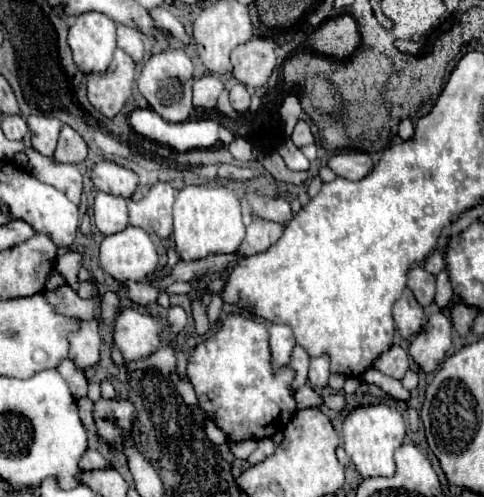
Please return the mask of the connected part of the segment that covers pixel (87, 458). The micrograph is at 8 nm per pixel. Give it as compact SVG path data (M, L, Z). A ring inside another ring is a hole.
M88 449L88 451L80 457L78 467L82 467L82 469L108 469L110 465L108 465L108 461L106 461L98 451Z

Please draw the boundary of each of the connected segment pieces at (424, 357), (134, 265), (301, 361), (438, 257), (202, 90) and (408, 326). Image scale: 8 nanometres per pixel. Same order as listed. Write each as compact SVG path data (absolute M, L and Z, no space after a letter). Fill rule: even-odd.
M440 311L434 313L428 319L426 327L412 339L410 357L422 371L432 373L438 369L450 347L452 347L452 323Z
M130 225L102 241L100 263L116 281L142 283L156 273L158 253L150 235L144 229Z
M300 345L294 347L292 351L292 359L288 363L288 369L292 369L296 373L290 389L292 391L298 391L304 383L306 383L306 373L308 373L308 363L310 363L310 357L304 353L304 349Z
M440 251L430 253L430 255L426 257L426 261L424 261L424 269L426 269L428 273L432 273L432 275L438 275L438 273L444 269L444 259L442 259L442 253L440 253Z
M214 75L196 79L194 81L194 107L214 109L222 91L224 91L224 83Z
M410 289L402 291L402 297L394 303L392 315L394 315L394 321L396 321L396 329L400 331L400 335L404 339L414 337L422 329L424 311L418 305L418 301L414 299L414 295L412 295Z

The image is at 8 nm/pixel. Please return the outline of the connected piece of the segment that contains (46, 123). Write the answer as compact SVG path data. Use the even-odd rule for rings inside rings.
M28 117L28 127L32 133L32 147L46 155L52 157L56 151L56 143L58 143L58 135L62 129L62 123L56 117Z

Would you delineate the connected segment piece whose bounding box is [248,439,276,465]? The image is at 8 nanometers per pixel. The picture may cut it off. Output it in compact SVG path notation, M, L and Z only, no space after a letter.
M260 439L258 441L258 449L248 457L248 463L256 465L256 463L264 461L266 457L270 457L274 453L274 449L276 449L276 445L272 443L272 439Z

